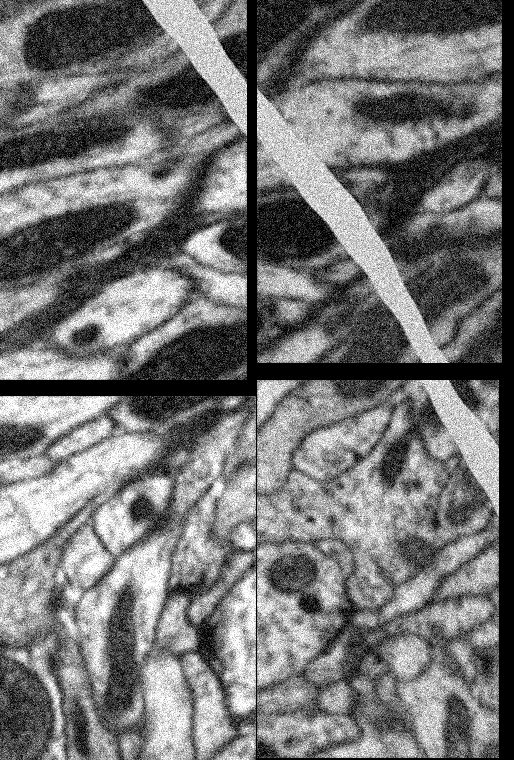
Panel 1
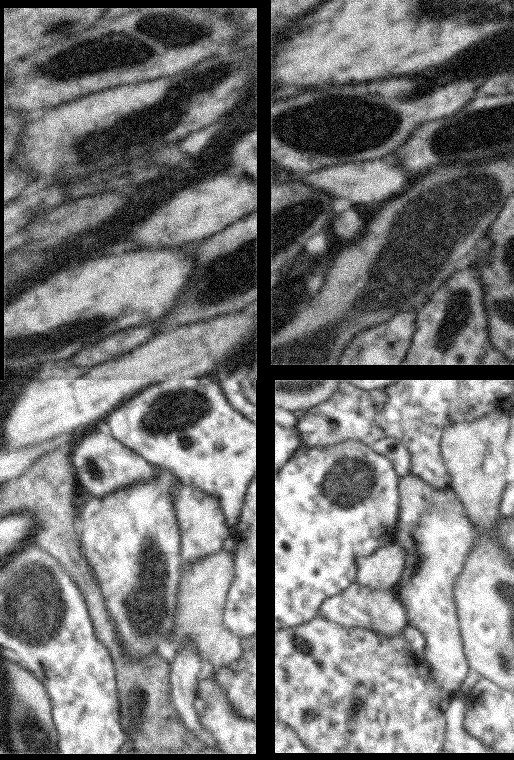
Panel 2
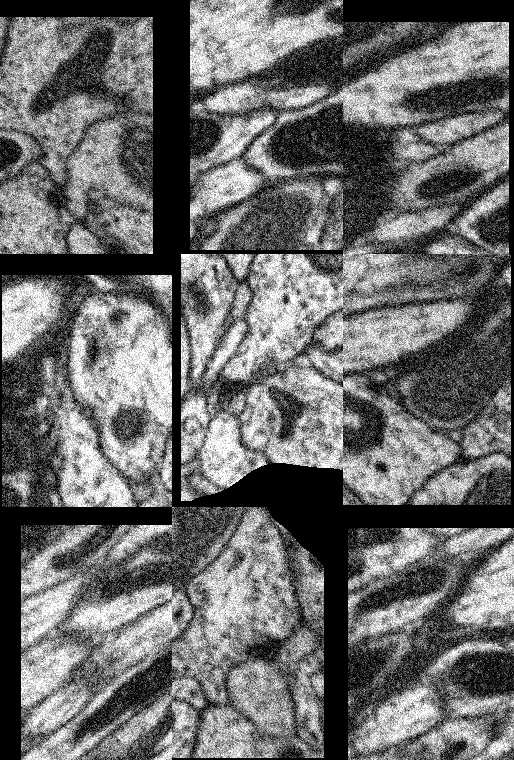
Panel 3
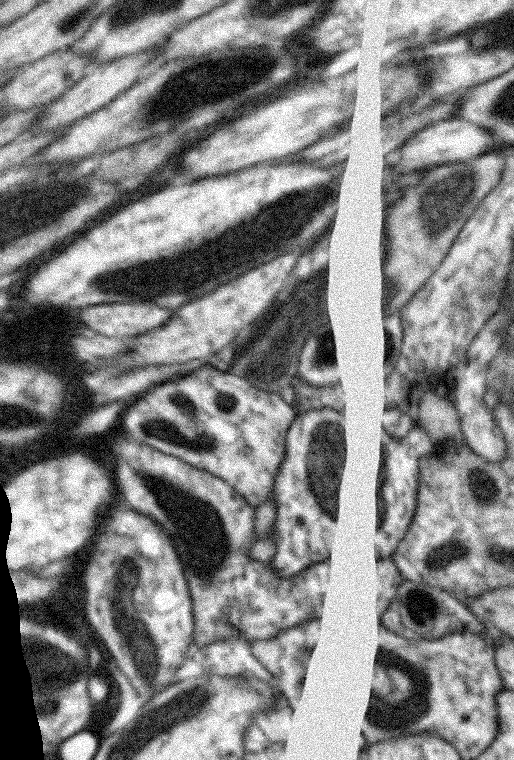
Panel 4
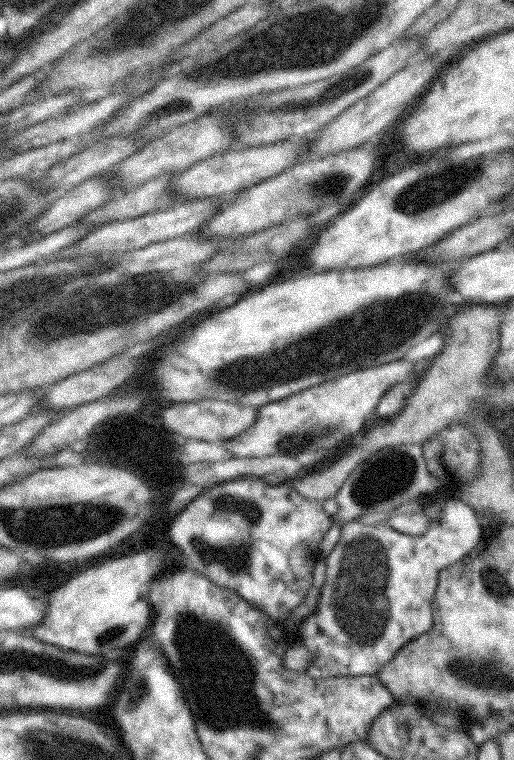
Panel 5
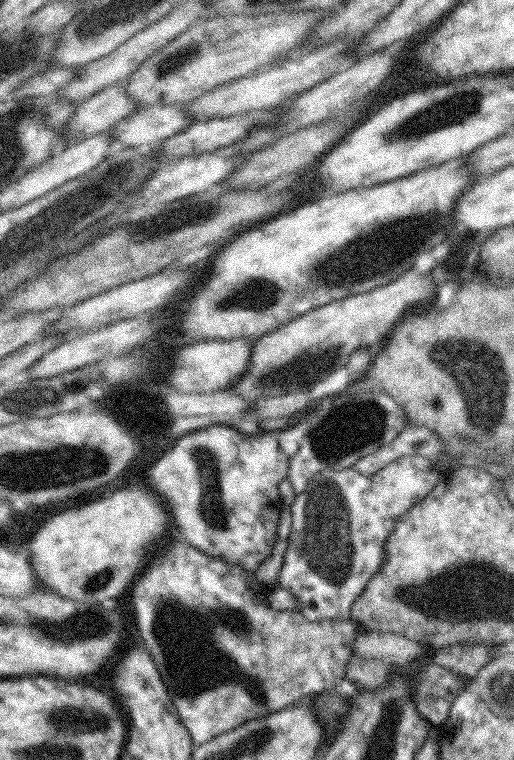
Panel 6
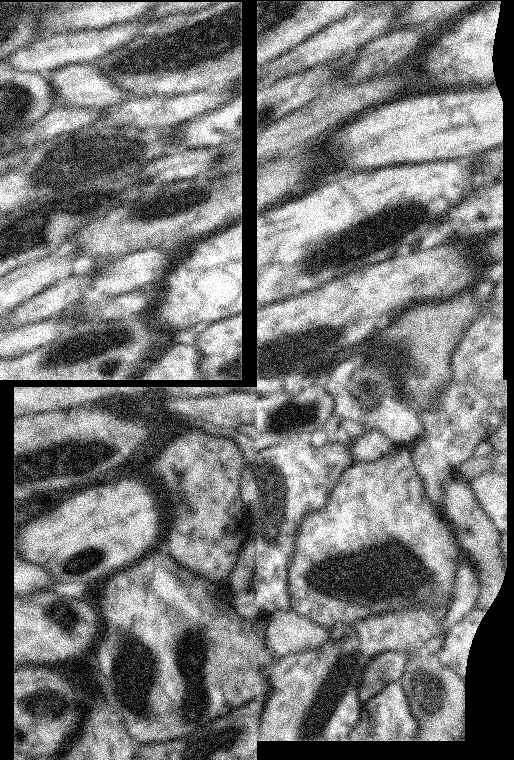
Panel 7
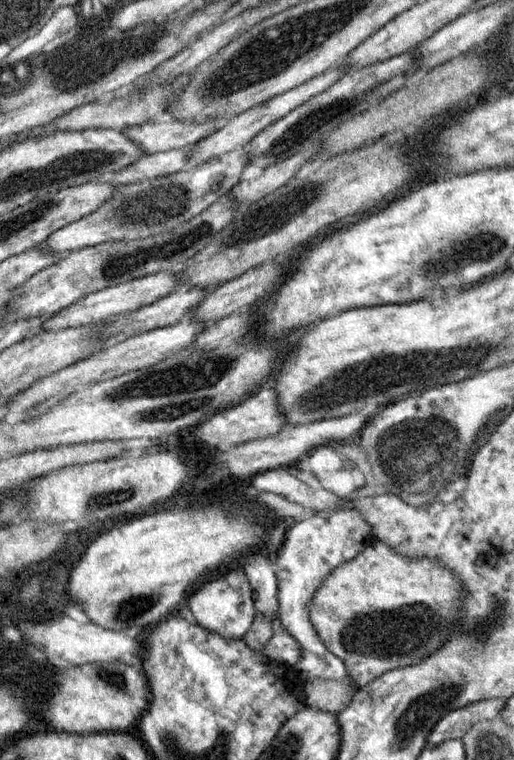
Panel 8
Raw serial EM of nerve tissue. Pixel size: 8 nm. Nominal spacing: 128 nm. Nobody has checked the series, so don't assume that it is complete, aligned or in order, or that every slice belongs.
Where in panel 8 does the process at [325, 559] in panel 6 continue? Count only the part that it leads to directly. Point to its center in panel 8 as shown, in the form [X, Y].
[312, 549]

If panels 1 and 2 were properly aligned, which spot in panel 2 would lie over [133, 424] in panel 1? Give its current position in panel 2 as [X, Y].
[152, 333]

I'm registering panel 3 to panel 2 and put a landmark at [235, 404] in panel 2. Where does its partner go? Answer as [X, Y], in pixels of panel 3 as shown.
[393, 410]

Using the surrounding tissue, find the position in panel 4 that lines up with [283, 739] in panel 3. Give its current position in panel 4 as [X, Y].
[479, 481]

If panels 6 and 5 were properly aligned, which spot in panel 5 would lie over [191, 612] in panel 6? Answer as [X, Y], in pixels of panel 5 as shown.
[220, 659]

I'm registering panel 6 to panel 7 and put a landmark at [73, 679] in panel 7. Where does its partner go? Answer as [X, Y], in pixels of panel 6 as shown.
[133, 692]

